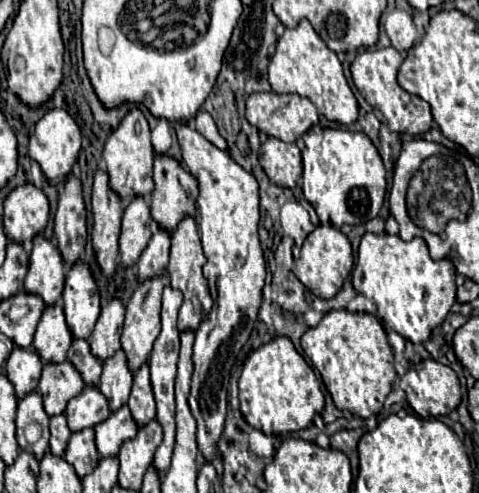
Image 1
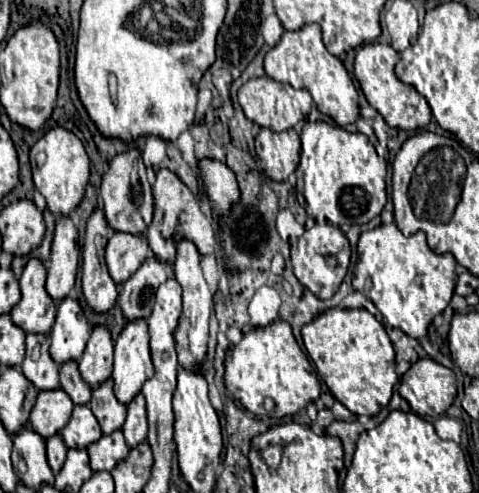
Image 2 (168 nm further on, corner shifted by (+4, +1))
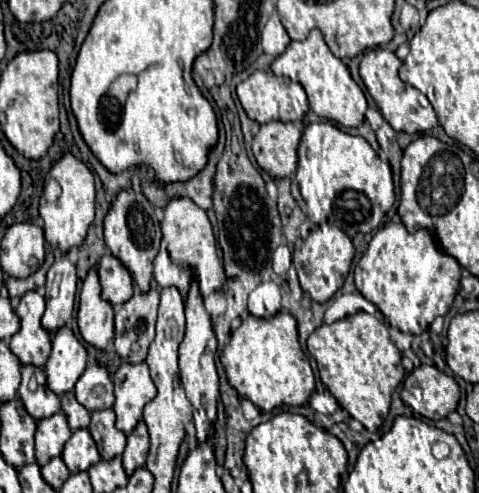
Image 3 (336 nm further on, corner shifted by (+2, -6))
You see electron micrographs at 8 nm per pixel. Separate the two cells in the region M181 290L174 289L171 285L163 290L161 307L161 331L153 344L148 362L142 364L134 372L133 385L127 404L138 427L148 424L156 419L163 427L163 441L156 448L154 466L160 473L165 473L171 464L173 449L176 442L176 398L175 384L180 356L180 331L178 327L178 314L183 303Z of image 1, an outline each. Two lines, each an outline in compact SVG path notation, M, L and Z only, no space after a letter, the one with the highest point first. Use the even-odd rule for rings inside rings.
M171 285L163 290L161 307L161 331L153 344L148 359L152 394L156 402L156 422L163 427L163 441L156 448L154 466L160 473L165 473L171 464L173 449L176 442L176 398L175 384L178 369L178 358L180 356L180 331L178 327L178 314L183 303L181 290L174 289Z
M149 363L134 372L133 385L127 404L138 427L156 419L156 402L152 394Z

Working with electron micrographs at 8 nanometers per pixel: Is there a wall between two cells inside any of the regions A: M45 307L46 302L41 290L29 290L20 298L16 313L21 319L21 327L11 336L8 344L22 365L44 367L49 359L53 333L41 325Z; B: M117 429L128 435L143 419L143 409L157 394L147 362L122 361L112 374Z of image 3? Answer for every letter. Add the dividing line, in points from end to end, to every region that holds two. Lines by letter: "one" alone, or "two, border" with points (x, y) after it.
A: one
B: one

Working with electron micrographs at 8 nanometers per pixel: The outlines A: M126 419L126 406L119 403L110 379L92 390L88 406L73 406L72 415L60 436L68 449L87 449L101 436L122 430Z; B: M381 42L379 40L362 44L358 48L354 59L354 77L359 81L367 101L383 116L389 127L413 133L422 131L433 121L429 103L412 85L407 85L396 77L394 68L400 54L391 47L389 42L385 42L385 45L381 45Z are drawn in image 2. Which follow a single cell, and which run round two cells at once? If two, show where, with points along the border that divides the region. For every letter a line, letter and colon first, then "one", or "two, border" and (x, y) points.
A: two, border (88, 405), (96, 420), (103, 435)
B: one

